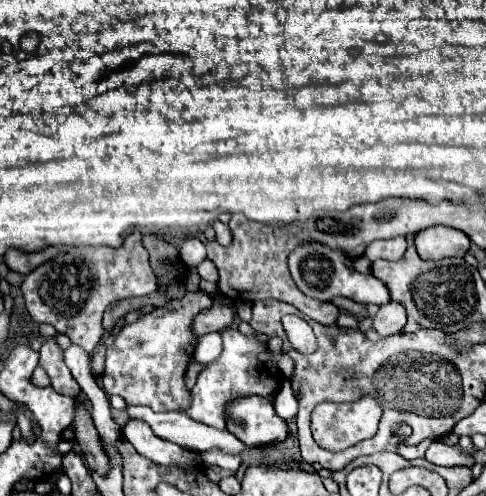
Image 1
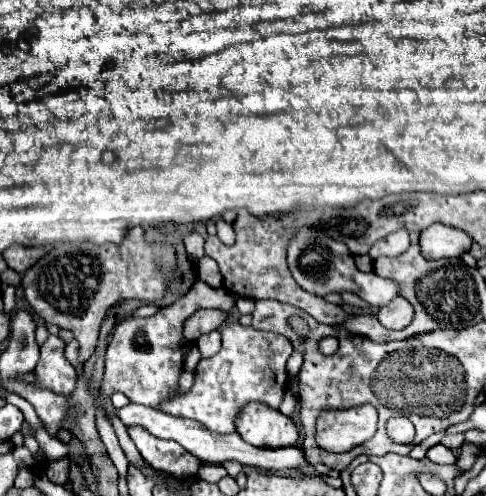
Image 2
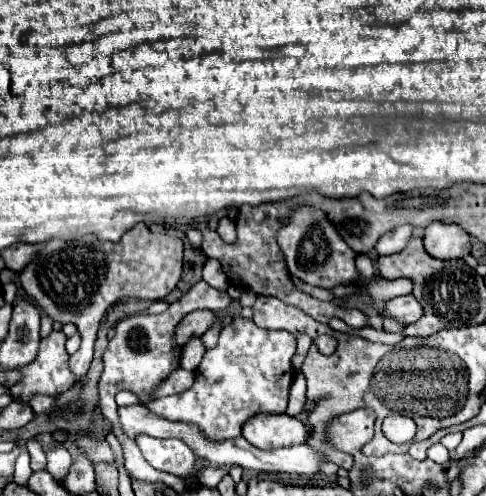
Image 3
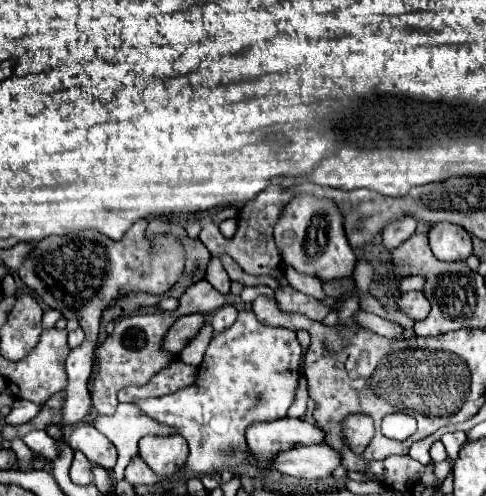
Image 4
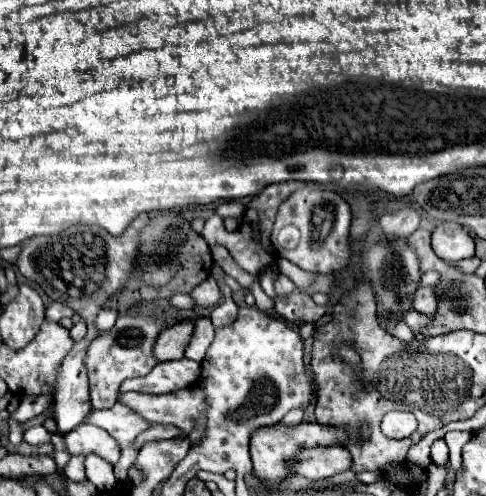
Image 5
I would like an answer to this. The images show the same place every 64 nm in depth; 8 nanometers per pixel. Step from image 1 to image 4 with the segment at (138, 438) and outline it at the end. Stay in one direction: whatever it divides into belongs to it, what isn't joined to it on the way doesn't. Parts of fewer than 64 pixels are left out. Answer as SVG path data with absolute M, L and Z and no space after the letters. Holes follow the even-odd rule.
M180 434L144 436L140 440L140 458L160 478L170 478L188 458L188 442Z

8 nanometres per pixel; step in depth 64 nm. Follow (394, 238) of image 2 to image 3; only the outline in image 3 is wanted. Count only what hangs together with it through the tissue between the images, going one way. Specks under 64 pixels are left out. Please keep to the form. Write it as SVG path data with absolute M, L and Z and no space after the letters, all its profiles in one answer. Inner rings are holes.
M402 224L390 232L386 232L378 244L376 244L376 252L382 254L392 254L392 252L400 252L404 248L404 244L410 240L412 236L412 224Z

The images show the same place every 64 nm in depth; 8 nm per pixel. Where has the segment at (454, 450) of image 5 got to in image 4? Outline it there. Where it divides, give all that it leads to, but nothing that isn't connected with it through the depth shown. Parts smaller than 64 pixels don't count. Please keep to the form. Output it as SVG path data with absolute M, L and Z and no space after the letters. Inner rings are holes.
M450 432L450 434L444 434L442 438L444 438L442 442L444 442L446 450L448 450L450 462L456 462L456 458L458 458L458 452L460 452L462 444L466 442L466 434L464 434L464 432Z

